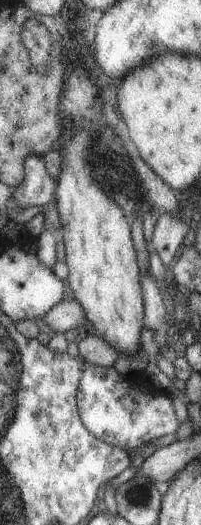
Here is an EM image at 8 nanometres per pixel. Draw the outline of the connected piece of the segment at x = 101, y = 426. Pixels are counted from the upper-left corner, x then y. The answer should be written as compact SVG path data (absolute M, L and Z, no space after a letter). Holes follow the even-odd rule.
M84 362L78 381L77 407L82 423L95 438L124 451L138 451L143 438L149 438L151 432L155 440L163 434L174 433L179 424L169 396L151 386L149 378L137 368L132 368L130 374L119 376L113 367L102 368ZM137 398L153 398L153 406Z

